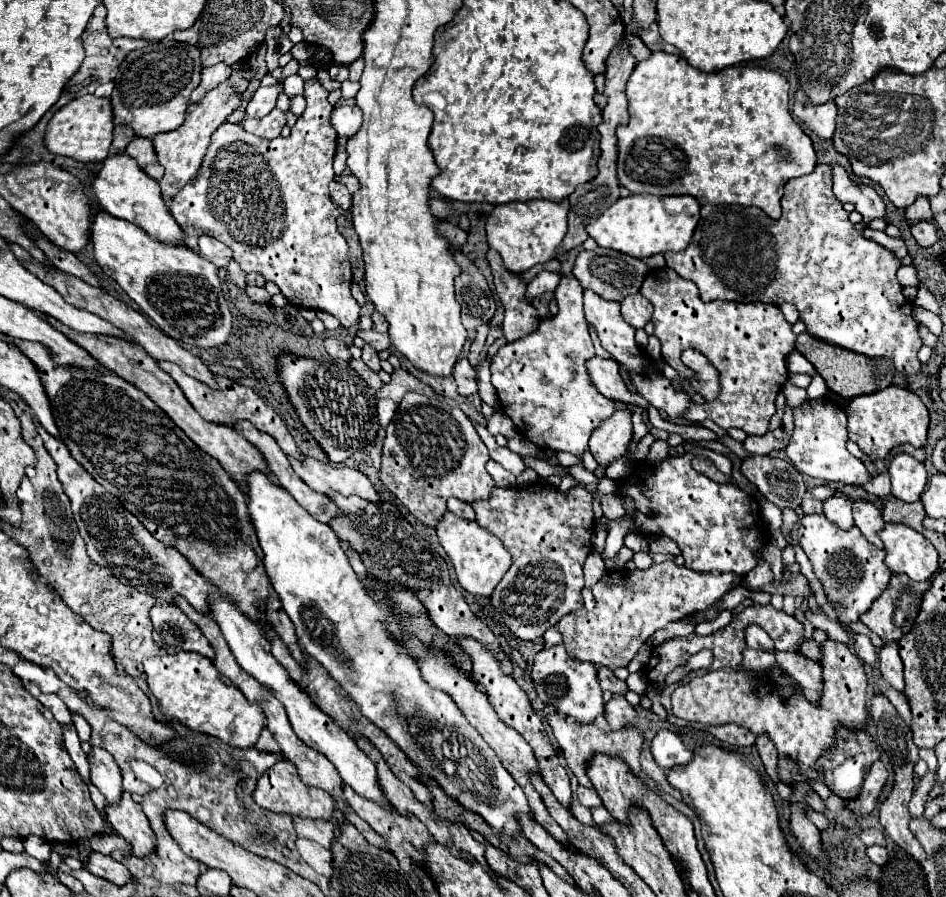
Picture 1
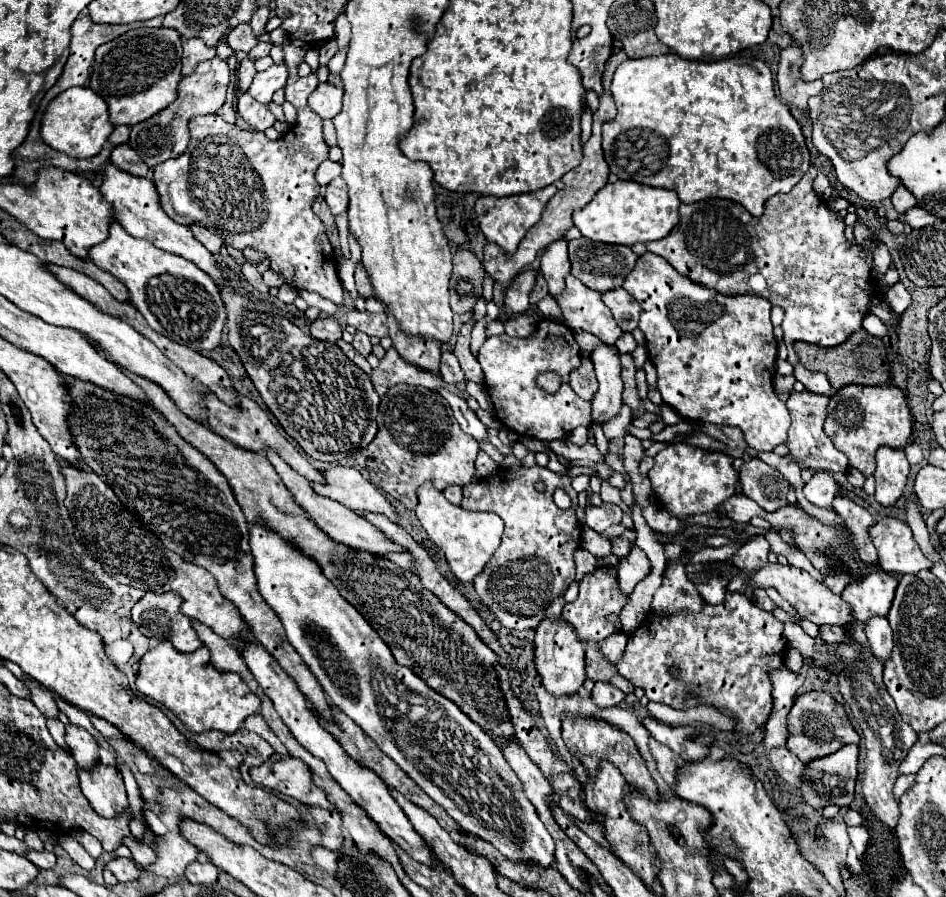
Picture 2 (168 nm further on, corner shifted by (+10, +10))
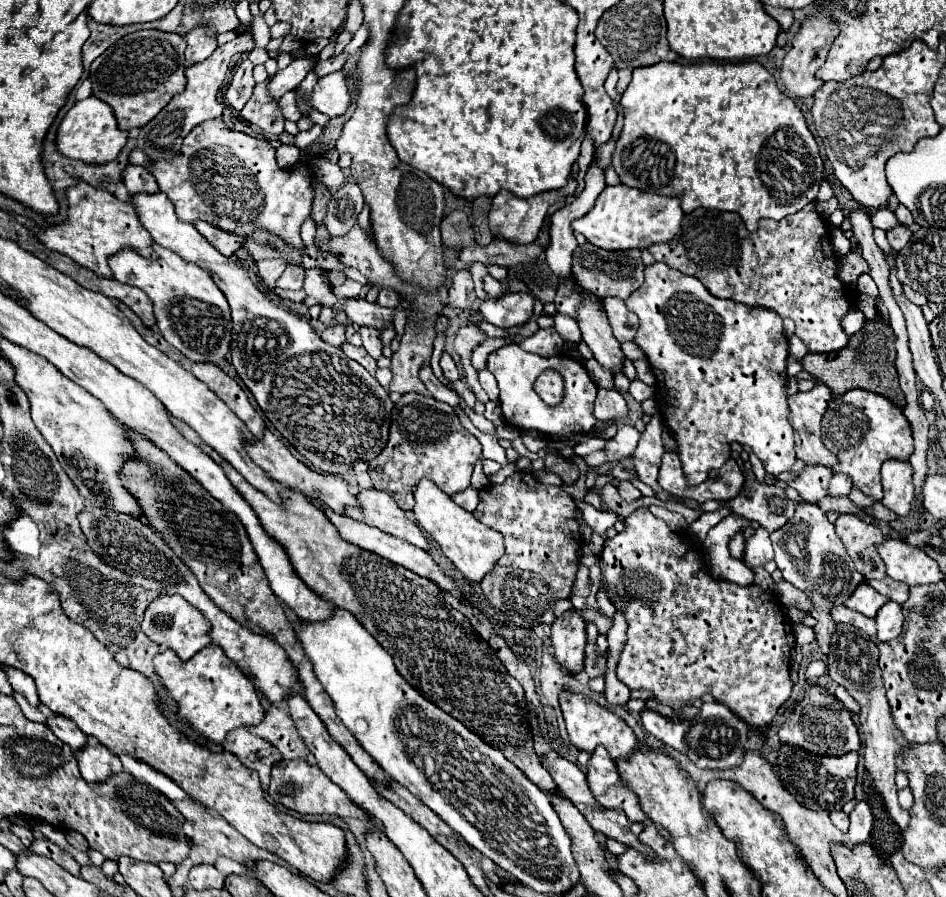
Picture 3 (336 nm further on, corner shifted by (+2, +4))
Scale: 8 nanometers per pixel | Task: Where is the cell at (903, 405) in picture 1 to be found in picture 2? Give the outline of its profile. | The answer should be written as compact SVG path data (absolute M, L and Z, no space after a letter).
M844 386L830 396L824 430L832 438L834 446L848 456L850 466L858 468L864 476L870 476L876 468L874 452L880 446L904 448L912 434L912 422L906 394L898 386Z

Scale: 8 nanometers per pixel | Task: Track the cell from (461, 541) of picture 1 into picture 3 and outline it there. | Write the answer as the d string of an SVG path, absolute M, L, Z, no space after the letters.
M420 480L416 484L414 502L416 504L412 512L414 512L416 524L436 540L444 556L454 562L454 566L464 574L464 578L472 582L480 582L494 568L494 564L504 552L504 538L500 536L500 532L486 528L470 512L454 504L454 500L430 480Z

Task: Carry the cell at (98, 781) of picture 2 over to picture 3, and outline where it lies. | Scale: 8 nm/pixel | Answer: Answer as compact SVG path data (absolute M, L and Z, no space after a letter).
M86 744L84 748L76 750L74 756L78 760L80 774L88 784L102 782L122 770L120 758L114 752L108 752L108 748L104 748L104 746Z

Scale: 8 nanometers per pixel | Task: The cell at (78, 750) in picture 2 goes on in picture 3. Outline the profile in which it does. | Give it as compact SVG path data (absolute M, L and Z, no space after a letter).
M50 716L46 718L46 726L64 742L68 744L72 750L78 750L86 744L86 734L80 732L80 728L76 728L76 724L72 724L72 720L64 718L64 716Z

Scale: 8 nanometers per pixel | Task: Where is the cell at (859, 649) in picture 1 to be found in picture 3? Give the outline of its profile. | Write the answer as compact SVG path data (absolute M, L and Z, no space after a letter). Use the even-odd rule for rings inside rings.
M798 504L794 518L780 530L770 534L774 546L774 562L782 572L782 578L792 586L808 592L812 600L812 618L816 618L814 634L820 650L828 654L830 638L834 634L834 624L830 620L830 610L838 604L844 604L862 582L862 576L856 572L850 556L844 550L844 544L836 536L834 524L828 522L826 514L816 504ZM842 600L842 602L840 602Z

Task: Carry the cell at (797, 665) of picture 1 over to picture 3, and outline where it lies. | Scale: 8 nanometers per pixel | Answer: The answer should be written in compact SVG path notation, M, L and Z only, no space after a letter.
M818 684L810 686L802 700L794 706L792 714L780 724L778 736L782 744L790 746L802 746L808 752L822 754L822 756L844 756L848 752L860 750L860 736L852 722L852 714L842 706L842 702L828 694Z

